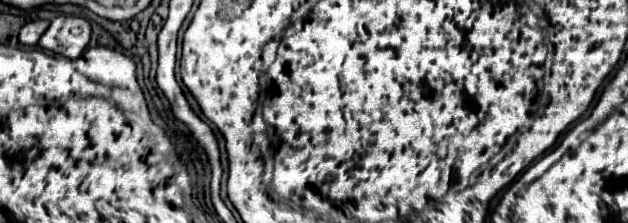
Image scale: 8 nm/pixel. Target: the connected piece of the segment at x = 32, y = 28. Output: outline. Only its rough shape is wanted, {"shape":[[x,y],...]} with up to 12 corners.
{"shape":[[46,20],[26,24],[18,40],[26,46],[36,46],[50,22]]}

